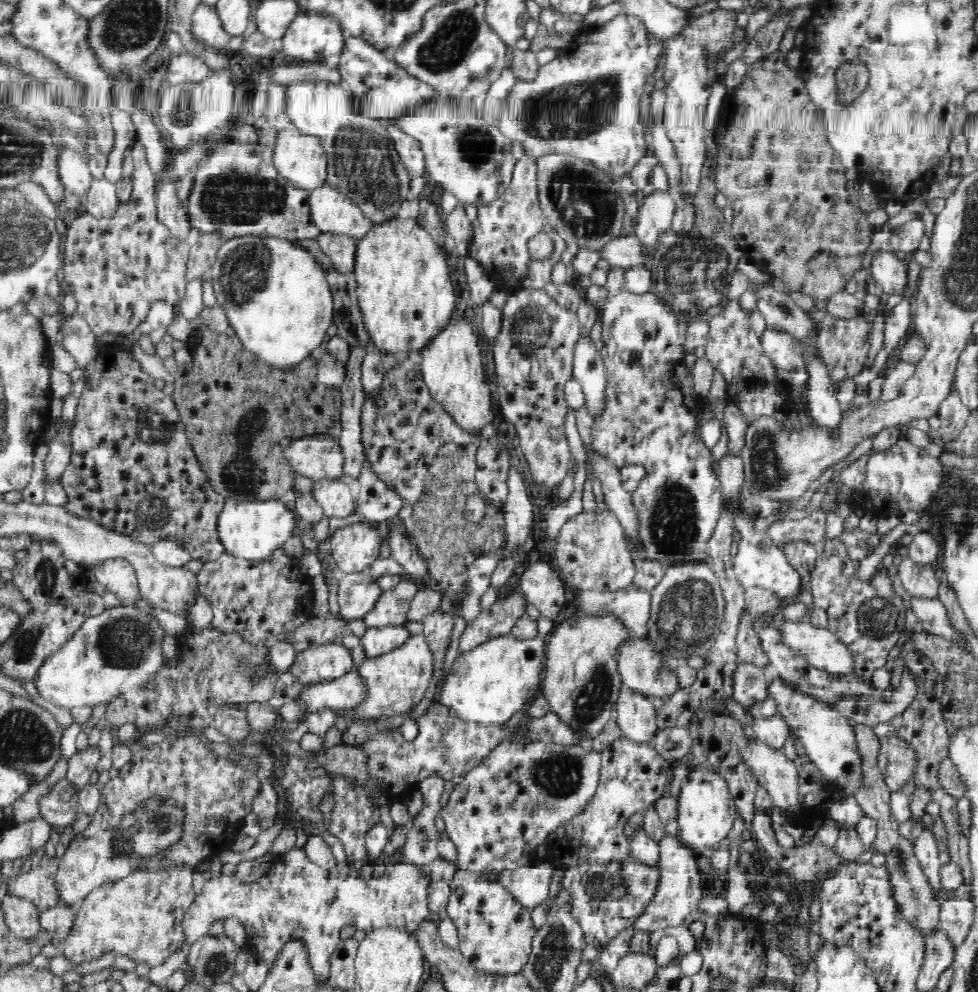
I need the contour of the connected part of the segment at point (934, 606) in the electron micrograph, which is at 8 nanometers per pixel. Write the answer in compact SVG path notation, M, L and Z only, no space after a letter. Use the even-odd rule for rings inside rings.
M938 596L932 599L914 597L910 600L909 608L912 608L912 612L916 614L922 626L930 634L944 636L954 641L958 638L948 619L946 608Z

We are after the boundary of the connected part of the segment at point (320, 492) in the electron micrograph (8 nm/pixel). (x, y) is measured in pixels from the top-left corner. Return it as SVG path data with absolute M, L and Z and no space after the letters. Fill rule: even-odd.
M339 480L316 481L310 492L329 519L349 516L355 510L355 498L351 495L349 487Z

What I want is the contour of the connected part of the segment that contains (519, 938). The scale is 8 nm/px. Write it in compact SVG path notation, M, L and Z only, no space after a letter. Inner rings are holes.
M457 869L452 882L449 882L451 893L447 904L447 916L457 927L459 949L462 957L466 958L478 971L488 972L493 975L516 975L522 973L528 963L533 939L537 932L532 918L531 910L524 908L512 893L499 881L481 877L479 874Z

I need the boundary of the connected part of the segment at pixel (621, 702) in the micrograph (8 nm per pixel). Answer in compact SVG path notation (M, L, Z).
M624 690L616 701L617 723L621 738L636 743L651 743L658 732L656 709L646 695Z

